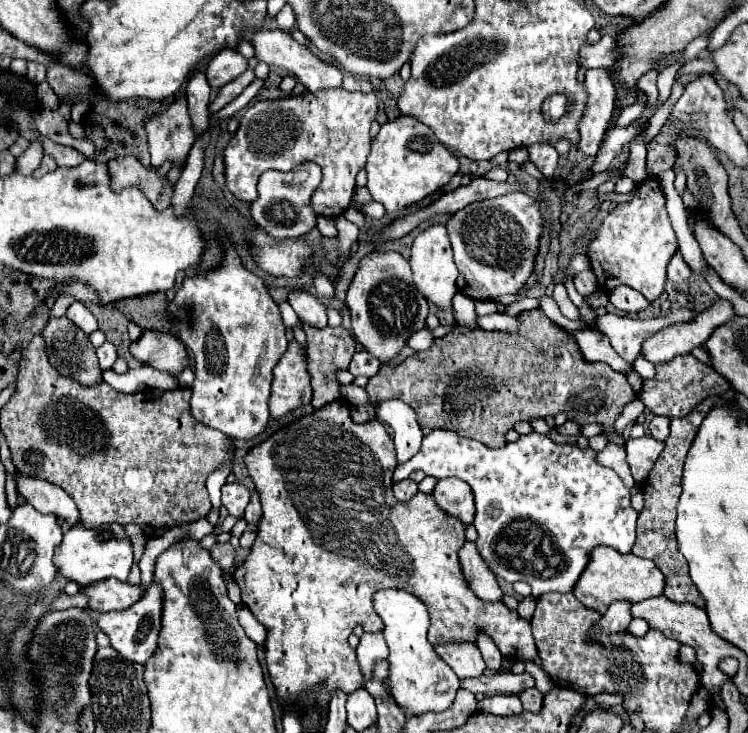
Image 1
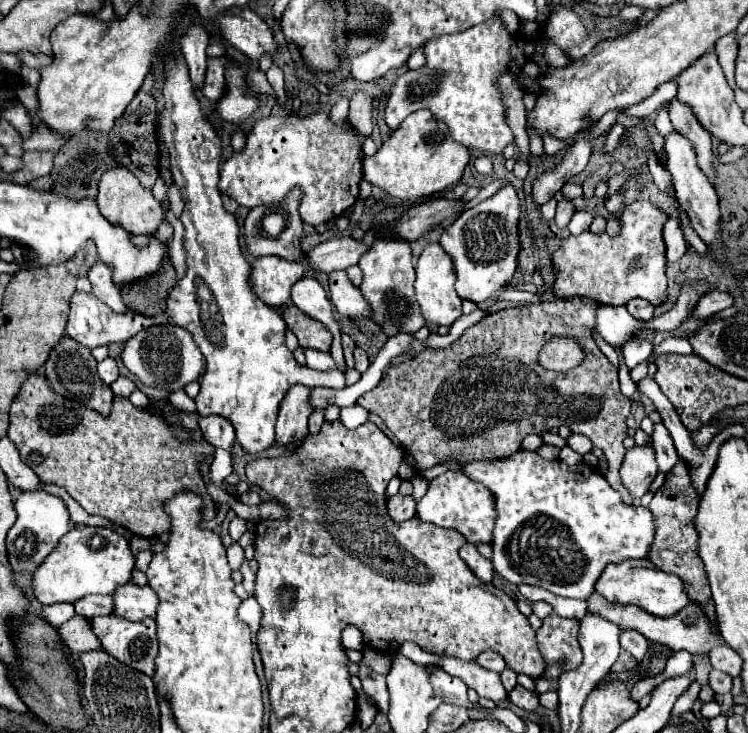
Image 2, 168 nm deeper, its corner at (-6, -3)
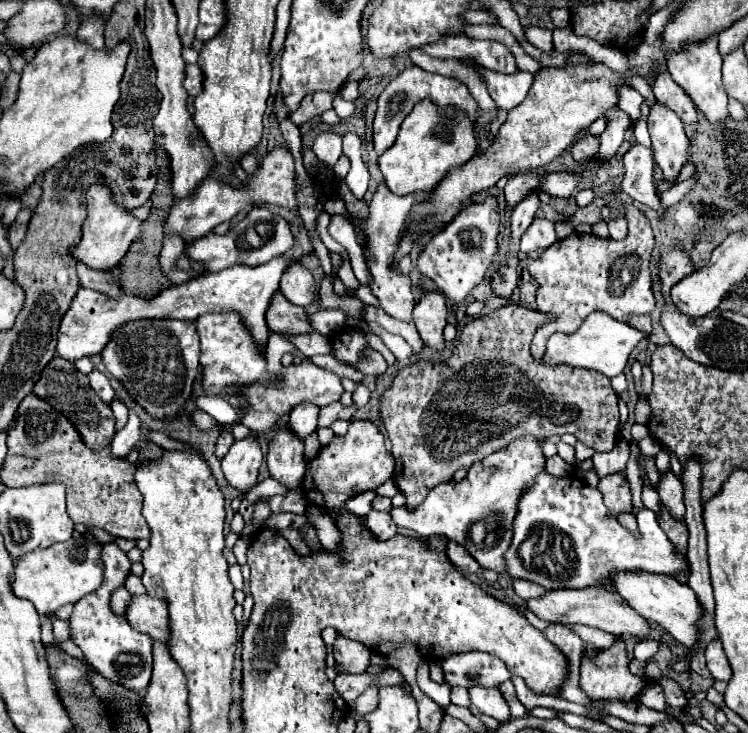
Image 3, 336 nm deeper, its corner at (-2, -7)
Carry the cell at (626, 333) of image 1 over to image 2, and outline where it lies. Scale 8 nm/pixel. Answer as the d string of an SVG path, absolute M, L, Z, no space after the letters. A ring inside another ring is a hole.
M710 290L708 294L704 294L704 296L696 302L696 306L692 308L690 318L694 318L694 320L706 320L708 316L712 316L712 314L716 314L716 312L728 308L728 306L732 306L732 298L730 298L728 294Z

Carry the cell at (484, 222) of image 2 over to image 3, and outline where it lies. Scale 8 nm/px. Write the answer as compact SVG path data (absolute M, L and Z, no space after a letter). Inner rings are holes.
M486 198L482 204L470 204L442 228L420 252L418 270L436 282L436 286L454 302L462 302L474 286L478 286L496 256L496 238L500 228L500 210L494 198Z

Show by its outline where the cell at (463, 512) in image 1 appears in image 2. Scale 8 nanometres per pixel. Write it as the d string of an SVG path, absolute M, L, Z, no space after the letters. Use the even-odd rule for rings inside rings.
M448 470L430 482L426 496L416 506L416 516L424 522L432 522L432 524L442 526L442 528L458 530L472 544L490 542L494 518L496 518L494 496L492 496L492 492L488 492L486 486L470 480L462 472Z

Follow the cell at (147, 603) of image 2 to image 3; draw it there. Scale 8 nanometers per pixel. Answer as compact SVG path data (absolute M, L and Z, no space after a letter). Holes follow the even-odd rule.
M148 594L134 596L132 604L128 606L126 620L134 630L148 634L152 640L168 640L168 606L164 600L152 598Z

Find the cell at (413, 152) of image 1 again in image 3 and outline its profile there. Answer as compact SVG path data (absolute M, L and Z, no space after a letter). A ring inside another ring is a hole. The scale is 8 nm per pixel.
M422 100L404 118L398 138L384 156L378 158L380 172L394 194L410 194L416 190L430 192L450 168L466 164L476 154L474 122L460 108L440 108L432 100Z

